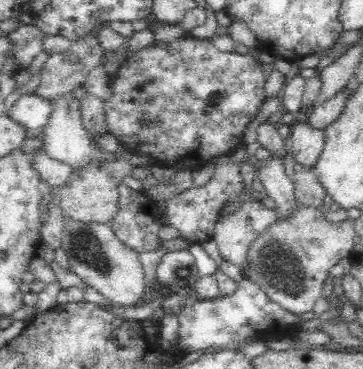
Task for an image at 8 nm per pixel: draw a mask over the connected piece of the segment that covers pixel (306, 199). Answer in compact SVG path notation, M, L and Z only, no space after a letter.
M291 154L285 158L284 168L287 177L293 182L295 197L299 204L308 208L320 208L326 193L315 171L298 165Z

